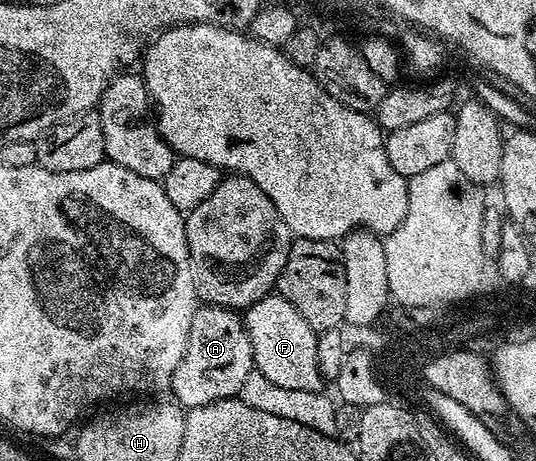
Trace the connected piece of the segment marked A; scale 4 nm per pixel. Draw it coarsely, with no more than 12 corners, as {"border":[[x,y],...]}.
{"border":[[233,308],[192,314],[169,391],[183,409],[239,395],[255,371]]}

